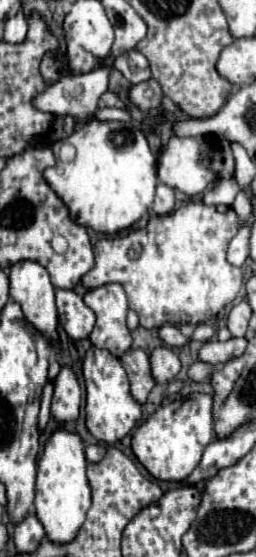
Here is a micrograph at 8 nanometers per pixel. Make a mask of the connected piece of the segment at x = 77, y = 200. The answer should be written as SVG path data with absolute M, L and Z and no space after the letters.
M92 119L62 143L70 143L76 149L74 161L64 163L58 159L44 175L78 223L100 233L116 233L136 223L148 211L158 183L156 155L150 151L146 135L138 127L122 121Z

